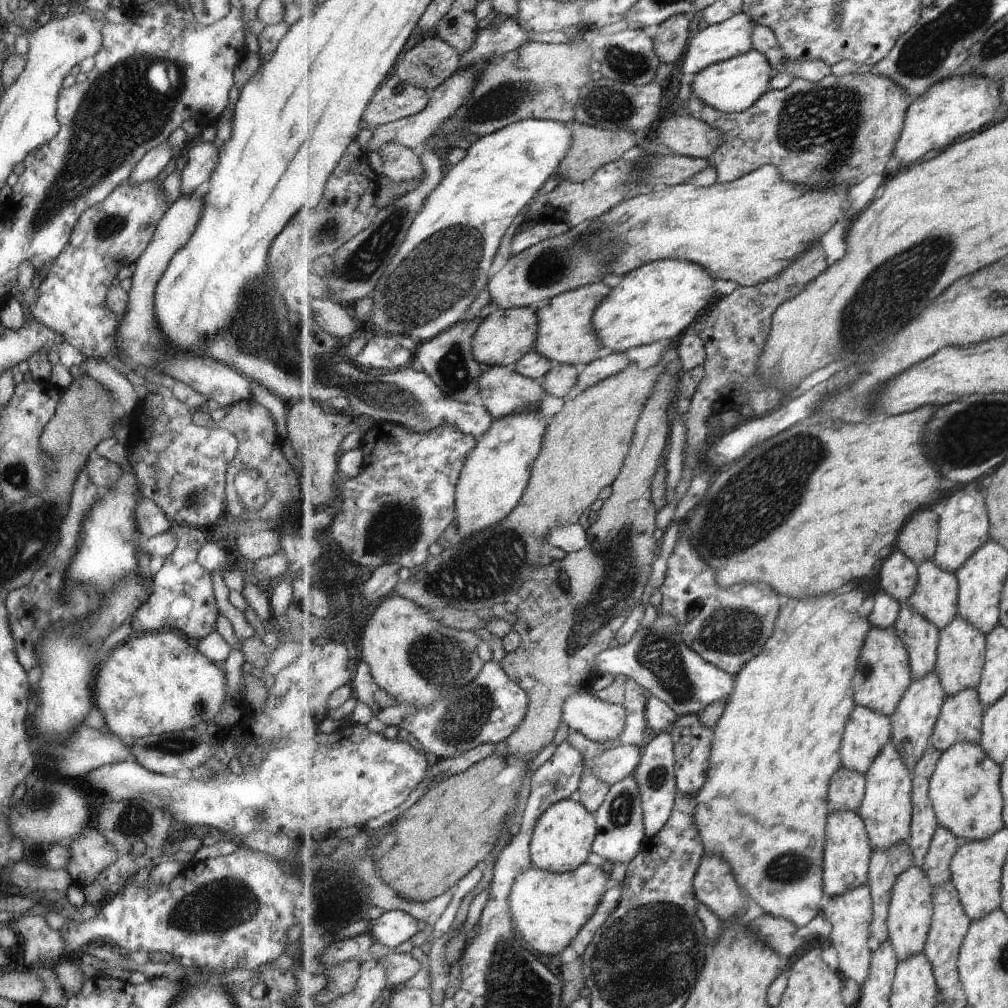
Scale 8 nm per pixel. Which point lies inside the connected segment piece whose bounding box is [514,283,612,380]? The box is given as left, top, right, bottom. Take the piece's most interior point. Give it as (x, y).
(567, 335)

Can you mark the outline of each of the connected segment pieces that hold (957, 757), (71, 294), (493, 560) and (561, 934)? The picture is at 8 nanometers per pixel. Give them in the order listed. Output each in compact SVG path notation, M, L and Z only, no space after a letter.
M955 743L942 753L936 773L930 782L930 797L940 824L947 827L962 843L991 838L1006 827L1004 823L1004 794L1001 788L1002 766L998 765L980 744Z
M155 177L140 183L124 185L119 183L105 198L86 208L75 221L65 246L53 259L46 275L41 279L37 288L39 292L37 300L30 303L31 314L86 357L106 359L116 356L113 332L116 330L119 318L107 308L105 302L107 289L111 286L113 278L128 271L141 256L167 207L163 186Z
M665 361L659 365L652 366L646 371L637 368L637 366L631 364L623 372L616 374L615 376L602 380L599 384L588 388L585 392L579 394L575 398L565 401L562 409L552 417L552 421L548 424L546 433L544 434L544 449L541 451L539 457L537 457L536 464L532 468L532 478L529 481L528 488L525 489L524 496L521 497L521 502L517 508L512 510L509 516L500 522L500 524L490 526L489 529L480 530L480 533L470 534L469 538L456 538L451 544L451 548L445 548L438 555L431 555L428 558L427 564L421 566L415 572L412 577L407 578L405 581L399 581L396 586L395 594L404 596L405 598L415 601L421 606L427 606L431 611L444 611L451 607L460 611L474 612L474 613L488 613L493 604L505 604L505 602L512 602L516 600L517 591L524 586L526 580L531 578L531 572L534 567L540 563L541 554L543 551L547 551L549 544L546 544L546 536L559 525L574 525L579 522L581 514L591 508L594 502L600 498L601 491L604 488L611 487L612 484L620 476L620 472L624 468L625 461L628 458L628 454L636 436L636 426L640 420L641 413L644 410L644 406L647 404L649 397L655 392L656 382L660 380L660 374L666 369Z
M585 863L568 873L554 873L532 866L517 877L511 893L511 908L518 932L539 953L553 956L563 952L597 912L611 883L609 874L594 864Z

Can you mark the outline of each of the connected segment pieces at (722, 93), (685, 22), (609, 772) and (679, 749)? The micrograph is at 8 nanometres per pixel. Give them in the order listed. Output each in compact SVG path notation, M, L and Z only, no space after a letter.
M757 49L708 66L691 80L694 94L709 106L726 113L740 113L751 108L769 90L776 71L770 60Z
M694 14L673 15L653 30L654 47L662 63L674 64L683 58L689 44Z
M569 730L567 740L584 754L585 768L609 786L634 776L640 765L643 748L639 744L606 746L575 730Z
M680 715L670 733L675 742L676 785L684 795L696 795L708 781L708 770L712 760L712 748L716 738L714 727L705 726L700 715Z

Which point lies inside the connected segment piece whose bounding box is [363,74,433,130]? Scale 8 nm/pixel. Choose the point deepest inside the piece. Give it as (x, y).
(396, 99)

